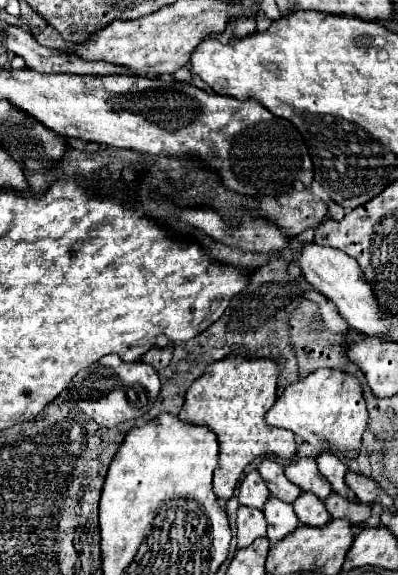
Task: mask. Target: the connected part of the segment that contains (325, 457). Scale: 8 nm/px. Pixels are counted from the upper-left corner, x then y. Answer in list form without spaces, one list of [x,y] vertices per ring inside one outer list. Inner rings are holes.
[[[322,453],[322,455],[318,455],[316,463],[318,463],[320,473],[330,481],[334,493],[338,493],[338,495],[342,495],[342,497],[346,497],[346,499],[350,499],[350,501],[354,501],[354,503],[358,501],[358,499],[350,493],[350,489],[348,489],[348,485],[346,485],[346,481],[344,481],[344,475],[346,475],[348,469],[346,469],[346,465],[344,465],[336,455],[332,455],[332,453]]]

